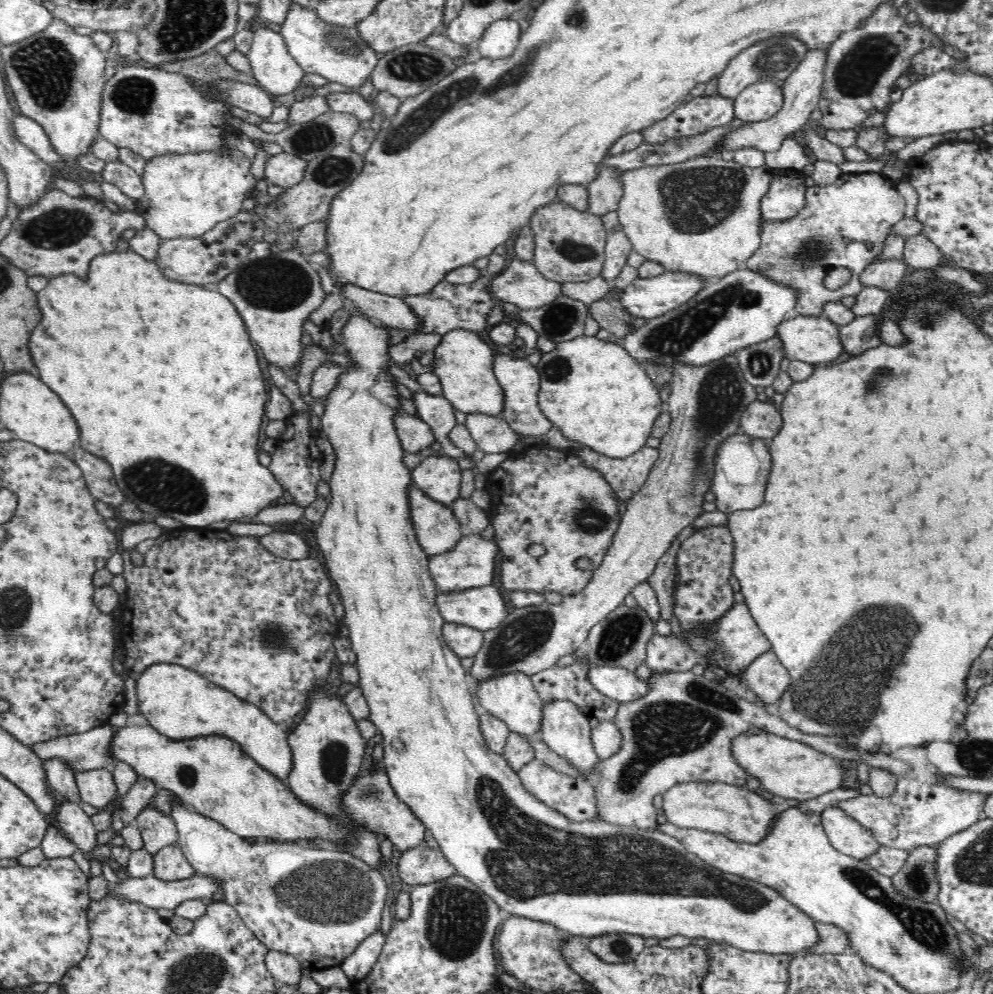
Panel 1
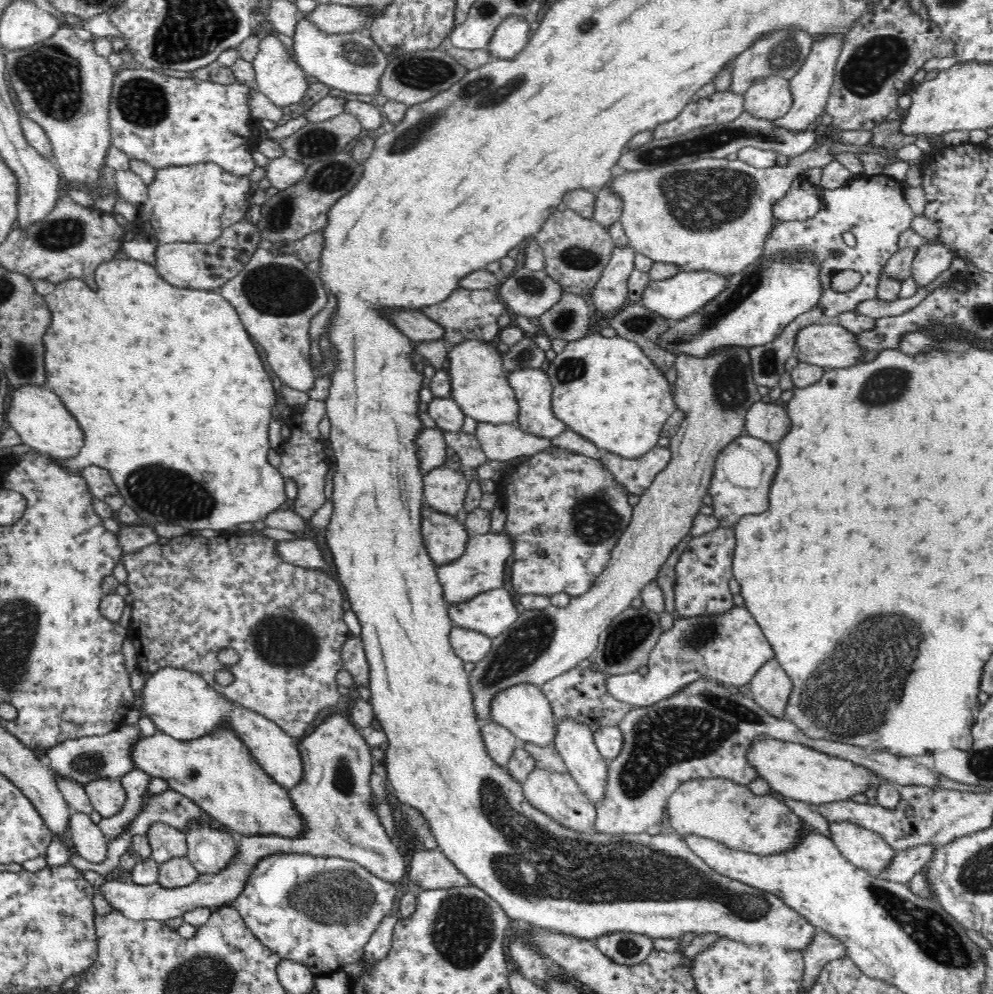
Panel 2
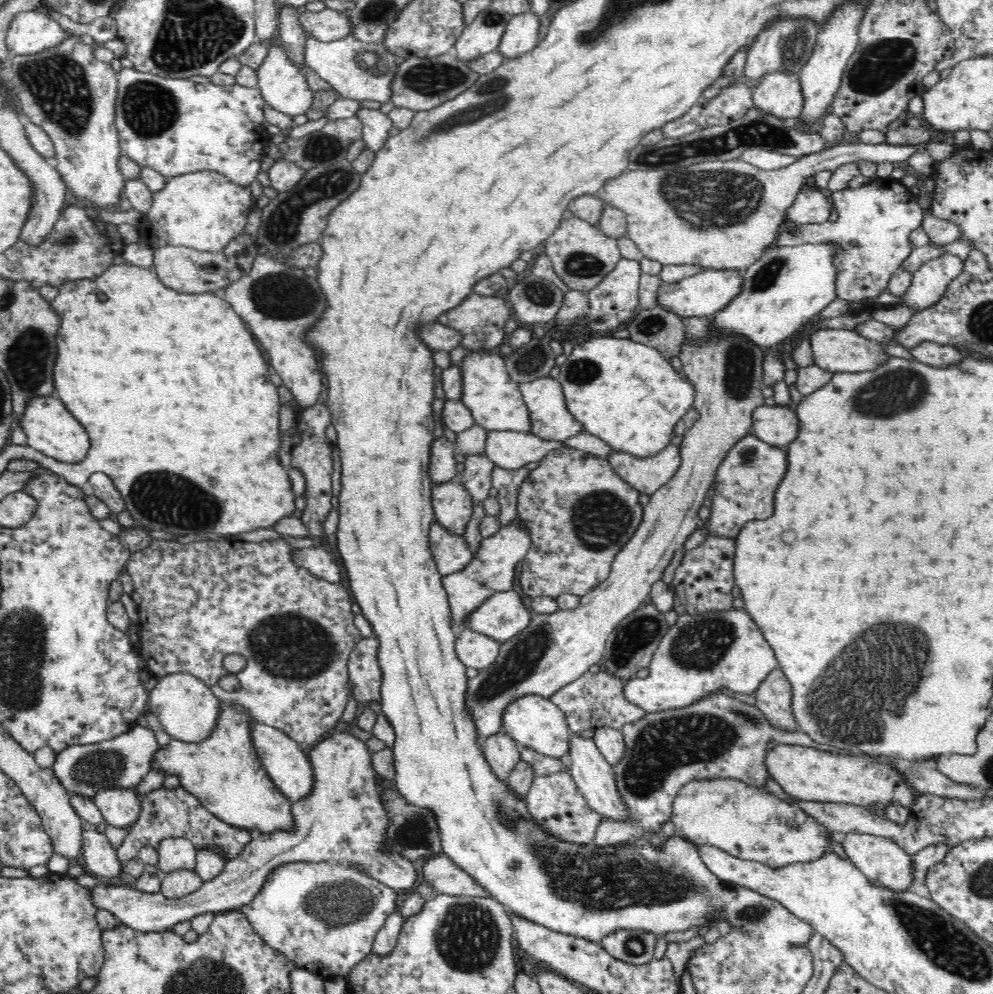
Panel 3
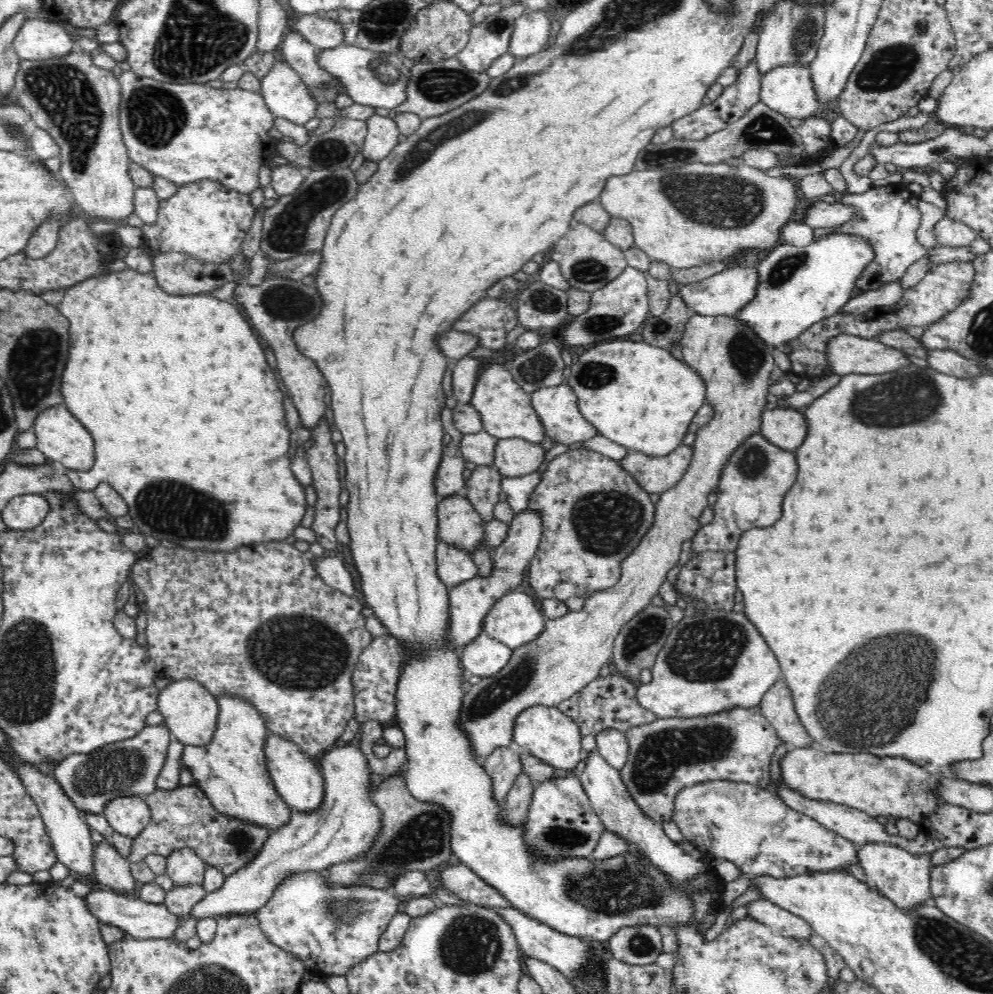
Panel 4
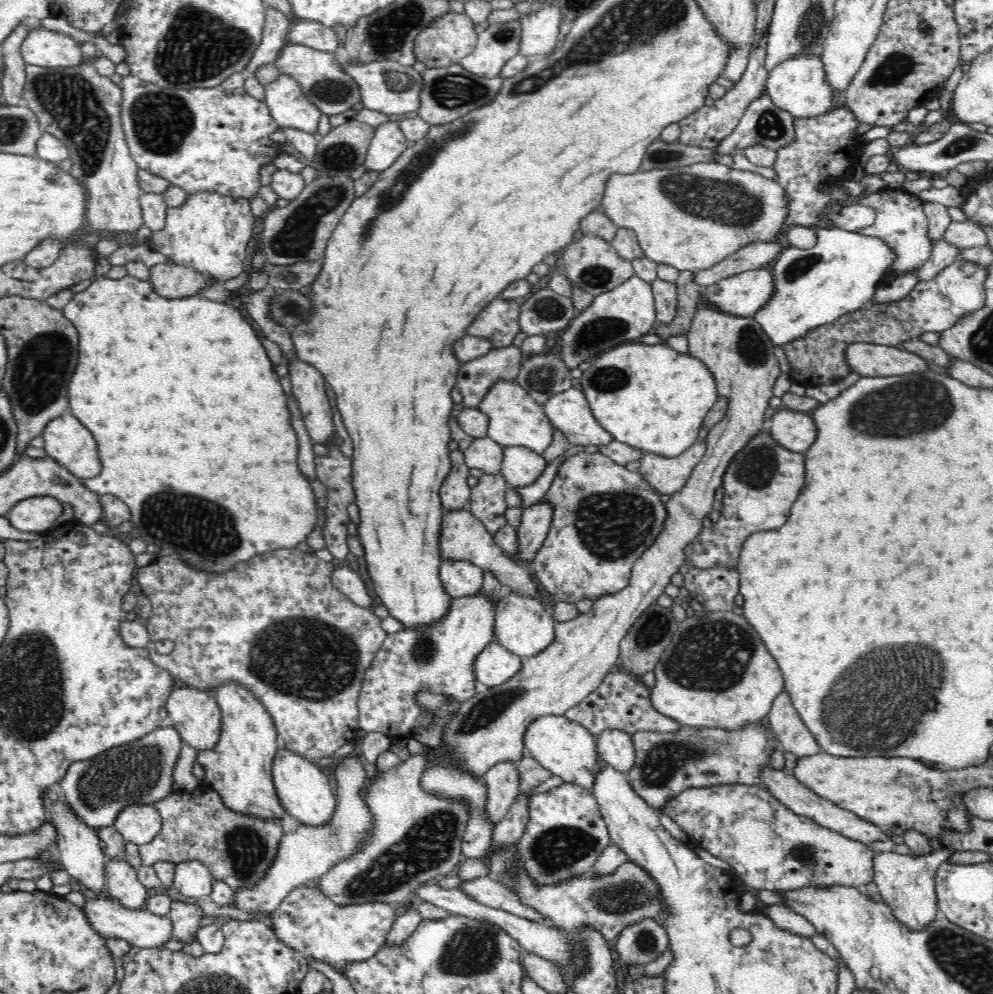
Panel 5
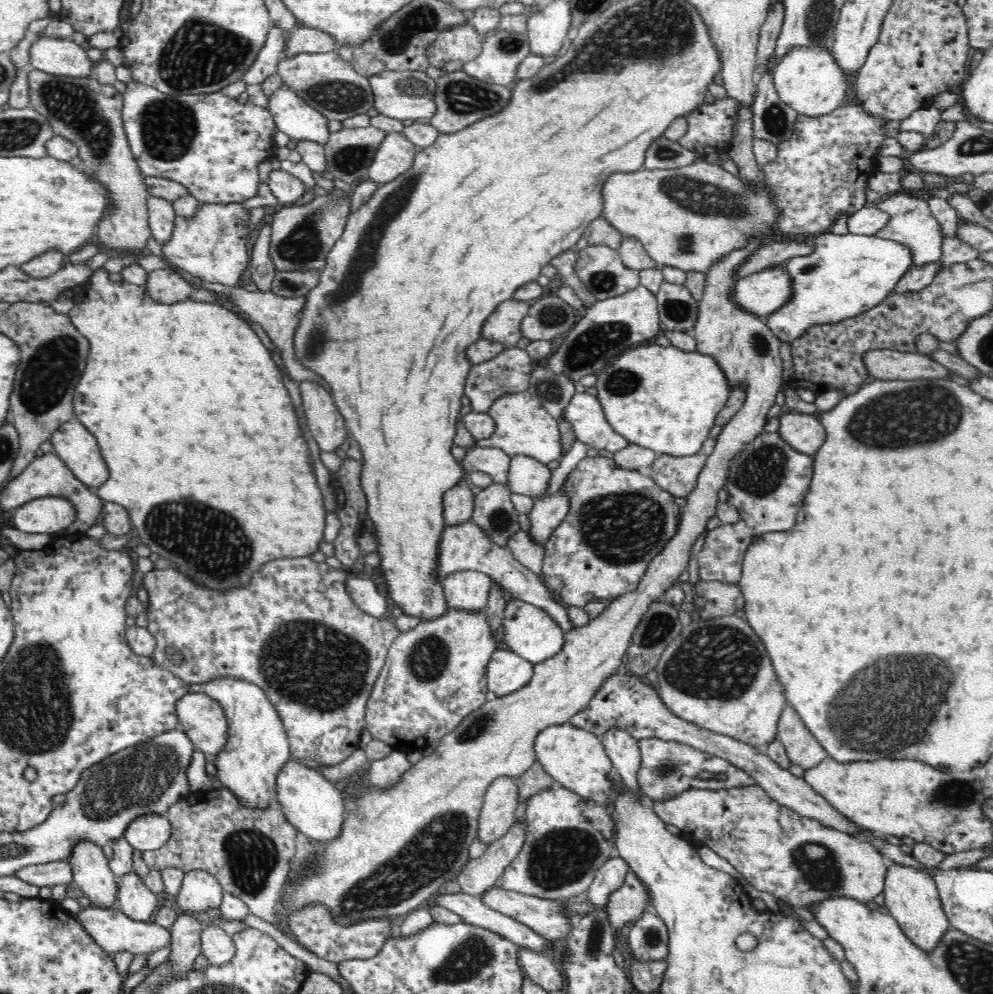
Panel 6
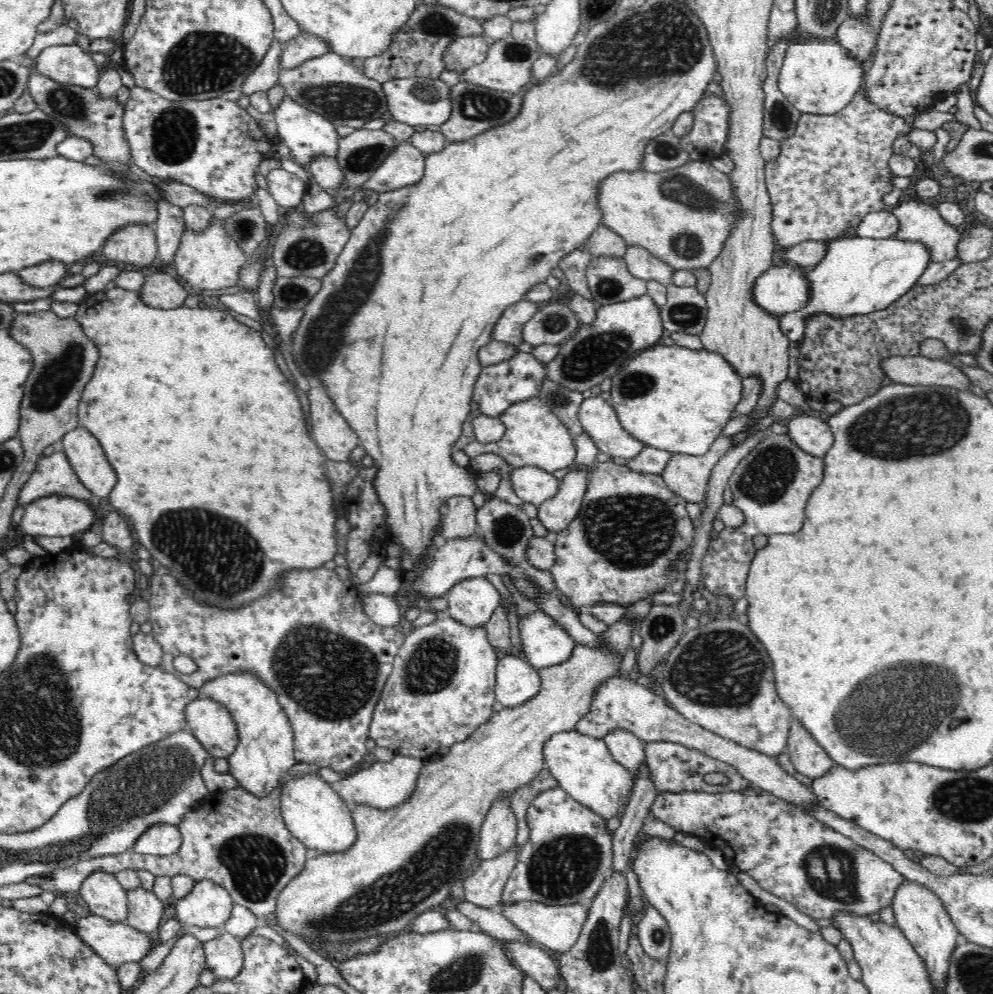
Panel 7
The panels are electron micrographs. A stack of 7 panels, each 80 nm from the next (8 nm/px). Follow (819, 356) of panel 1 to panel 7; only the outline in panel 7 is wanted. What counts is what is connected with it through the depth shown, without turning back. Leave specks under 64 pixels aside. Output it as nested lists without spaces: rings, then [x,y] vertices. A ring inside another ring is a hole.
[[[921,355],[882,358],[880,370],[892,383],[947,387],[965,392],[970,392],[973,386],[969,376],[946,359],[930,360]]]

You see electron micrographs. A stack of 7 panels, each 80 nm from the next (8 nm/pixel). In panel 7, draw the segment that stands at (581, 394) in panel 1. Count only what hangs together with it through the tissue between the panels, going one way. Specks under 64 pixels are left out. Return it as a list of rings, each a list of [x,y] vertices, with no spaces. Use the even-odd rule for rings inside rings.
[[[656,344],[636,353],[616,377],[604,387],[607,402],[612,402],[618,424],[631,438],[648,447],[670,451],[672,454],[702,456],[706,454],[722,430],[733,418],[736,402],[742,398],[742,382],[723,356],[704,350],[694,351],[678,345]]]

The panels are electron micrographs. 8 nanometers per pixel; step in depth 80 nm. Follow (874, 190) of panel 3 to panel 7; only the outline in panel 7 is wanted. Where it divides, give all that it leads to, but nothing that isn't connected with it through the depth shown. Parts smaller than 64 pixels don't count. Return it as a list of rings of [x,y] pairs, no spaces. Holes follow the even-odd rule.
[[[910,197],[910,202],[902,202],[892,212],[894,212],[893,215],[897,220],[897,231],[893,233],[894,238],[921,244],[927,250],[927,254],[930,255],[930,262],[944,262],[945,260],[956,259],[956,246],[965,234],[962,229],[946,222],[938,209],[926,203],[914,202],[914,197]]]

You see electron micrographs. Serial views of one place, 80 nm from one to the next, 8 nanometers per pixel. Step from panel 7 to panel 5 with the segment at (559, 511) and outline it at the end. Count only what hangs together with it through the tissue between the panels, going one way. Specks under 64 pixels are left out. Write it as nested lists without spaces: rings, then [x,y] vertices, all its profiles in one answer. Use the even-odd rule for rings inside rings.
[[[544,502],[522,508],[521,523],[515,528],[515,548],[513,553],[507,553],[507,558],[519,566],[530,564],[540,547],[544,546],[550,520],[551,506]]]

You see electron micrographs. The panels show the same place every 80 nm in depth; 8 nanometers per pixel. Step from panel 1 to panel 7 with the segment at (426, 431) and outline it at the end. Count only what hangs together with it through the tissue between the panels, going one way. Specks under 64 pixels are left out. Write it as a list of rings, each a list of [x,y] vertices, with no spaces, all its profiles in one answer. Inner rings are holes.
[[[451,497],[444,502],[442,536],[464,537],[477,533],[476,507],[468,497]]]

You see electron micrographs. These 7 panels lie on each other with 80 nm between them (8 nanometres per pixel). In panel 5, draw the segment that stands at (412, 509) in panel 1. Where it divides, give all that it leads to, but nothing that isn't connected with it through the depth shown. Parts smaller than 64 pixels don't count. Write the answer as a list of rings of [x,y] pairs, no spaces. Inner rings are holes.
[[[442,557],[439,579],[452,597],[471,595],[482,588],[482,569],[465,559]]]

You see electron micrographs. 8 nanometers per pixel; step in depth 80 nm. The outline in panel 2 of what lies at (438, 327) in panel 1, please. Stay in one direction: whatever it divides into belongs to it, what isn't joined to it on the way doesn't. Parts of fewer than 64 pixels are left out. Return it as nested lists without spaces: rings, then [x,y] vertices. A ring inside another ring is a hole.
[[[456,288],[454,292],[450,292],[446,300],[442,300],[440,304],[430,304],[422,308],[421,312],[444,328],[444,340],[447,342],[458,344],[469,337],[469,340],[480,340],[488,344],[494,338],[498,338],[501,330],[498,318],[508,311],[508,306],[491,290]]]

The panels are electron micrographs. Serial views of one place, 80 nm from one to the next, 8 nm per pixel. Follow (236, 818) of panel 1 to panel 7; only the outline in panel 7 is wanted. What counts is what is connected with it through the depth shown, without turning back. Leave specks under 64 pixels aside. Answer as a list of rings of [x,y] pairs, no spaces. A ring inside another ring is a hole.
[[[240,672],[200,686],[198,696],[222,703],[234,719],[237,743],[226,757],[230,762],[230,775],[236,777],[238,788],[246,790],[247,794],[252,794],[255,798],[264,798],[274,788],[278,788],[280,777],[287,774],[296,763],[294,735],[291,734],[286,714],[283,714],[270,687],[259,682],[258,678]]]

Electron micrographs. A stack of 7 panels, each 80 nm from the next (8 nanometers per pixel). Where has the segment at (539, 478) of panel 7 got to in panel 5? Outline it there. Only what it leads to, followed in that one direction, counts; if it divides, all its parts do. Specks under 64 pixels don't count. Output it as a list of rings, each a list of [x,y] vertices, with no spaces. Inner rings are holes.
[[[525,446],[502,447],[502,476],[513,489],[530,487],[542,476],[547,461],[543,455]]]

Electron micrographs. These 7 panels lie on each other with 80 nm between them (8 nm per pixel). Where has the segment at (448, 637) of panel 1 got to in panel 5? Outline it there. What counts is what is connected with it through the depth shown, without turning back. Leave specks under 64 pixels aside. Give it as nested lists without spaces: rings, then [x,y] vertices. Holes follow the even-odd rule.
[[[488,641],[471,662],[476,680],[486,686],[498,686],[504,680],[510,680],[519,669],[519,656],[504,648],[500,643]]]

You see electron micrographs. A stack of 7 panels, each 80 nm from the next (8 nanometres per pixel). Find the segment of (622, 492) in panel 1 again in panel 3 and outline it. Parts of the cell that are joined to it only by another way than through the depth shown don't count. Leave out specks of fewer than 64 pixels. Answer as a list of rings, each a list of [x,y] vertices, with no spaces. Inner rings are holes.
[[[672,444],[646,458],[614,451],[606,456],[606,460],[628,487],[642,495],[650,495],[666,476],[670,476],[670,472],[674,472],[674,464],[678,464],[678,448]]]

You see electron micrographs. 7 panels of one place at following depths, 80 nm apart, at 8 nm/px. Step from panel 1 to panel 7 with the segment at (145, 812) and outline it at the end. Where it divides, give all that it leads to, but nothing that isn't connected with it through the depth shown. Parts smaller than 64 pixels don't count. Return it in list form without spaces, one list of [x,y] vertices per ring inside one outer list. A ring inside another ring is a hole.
[[[210,880],[196,881],[192,889],[189,896],[173,901],[176,909],[175,919],[186,928],[224,929],[224,922],[230,918],[232,908],[235,906],[230,894]]]

